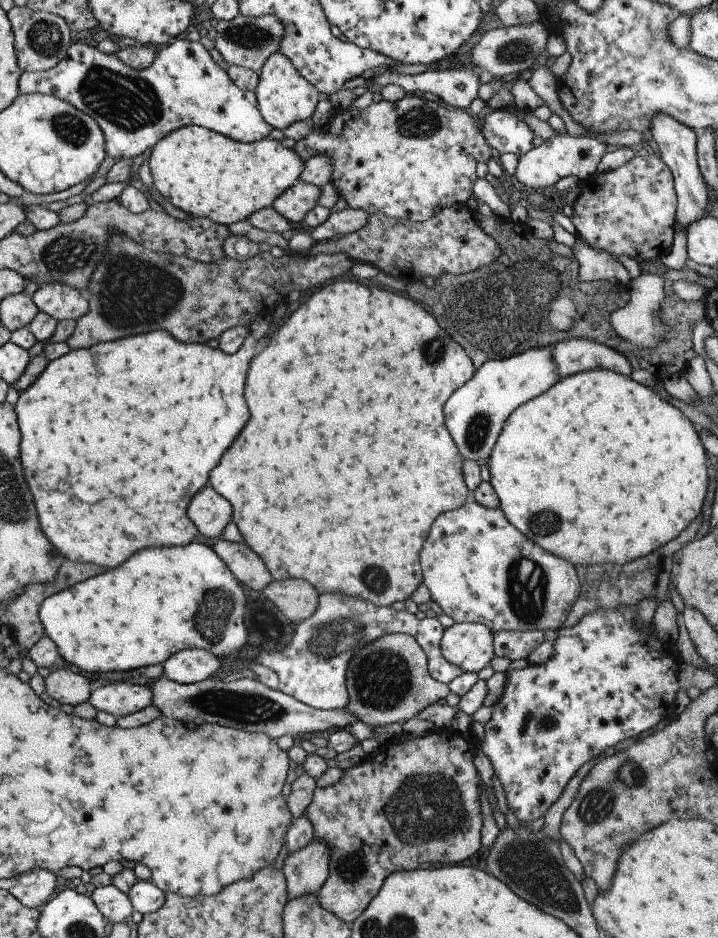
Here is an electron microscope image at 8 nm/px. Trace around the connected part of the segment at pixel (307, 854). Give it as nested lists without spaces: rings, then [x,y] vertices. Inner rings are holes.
[[[312,839],[284,858],[280,871],[286,880],[287,899],[320,889],[328,875],[329,855],[323,841]]]

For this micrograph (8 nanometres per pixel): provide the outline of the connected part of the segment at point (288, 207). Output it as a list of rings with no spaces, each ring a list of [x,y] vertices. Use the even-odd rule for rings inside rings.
[[[297,180],[287,190],[284,190],[274,201],[273,207],[290,224],[302,220],[318,201],[320,188],[311,183]]]

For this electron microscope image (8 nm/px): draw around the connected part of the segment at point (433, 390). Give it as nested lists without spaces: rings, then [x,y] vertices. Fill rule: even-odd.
[[[339,278],[317,287],[307,301],[272,335],[267,346],[258,348],[251,359],[243,389],[249,408],[249,422],[207,478],[209,486],[231,504],[233,522],[237,524],[245,544],[263,560],[272,580],[303,578],[313,588],[317,588],[319,595],[331,592],[349,594],[380,607],[410,598],[412,592],[422,583],[419,551],[427,538],[427,530],[439,514],[459,508],[470,496],[462,475],[463,458],[443,424],[441,408],[451,392],[465,384],[474,372],[472,360],[467,358],[461,346],[457,346],[437,326],[437,322],[429,314],[421,312],[411,299],[377,286],[363,286],[359,282]],[[287,500],[293,518],[307,516],[311,520],[287,520]],[[297,504],[307,504],[307,510],[301,510],[301,506],[297,508]]]

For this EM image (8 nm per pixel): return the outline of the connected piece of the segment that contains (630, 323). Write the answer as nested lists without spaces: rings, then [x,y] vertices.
[[[641,273],[627,284],[629,289],[628,303],[610,314],[609,326],[621,337],[634,345],[652,349],[664,339],[666,327],[658,314],[663,300],[663,278],[653,273]]]

